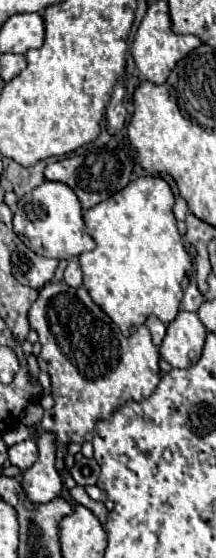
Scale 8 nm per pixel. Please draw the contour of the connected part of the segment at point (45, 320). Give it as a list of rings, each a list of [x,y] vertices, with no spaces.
[[[64,282],[46,284],[28,312],[28,322],[30,328],[38,332],[42,344],[40,352],[42,356],[38,358],[38,364],[40,370],[48,370],[54,396],[54,408],[44,412],[40,430],[56,434],[56,440],[62,444],[90,442],[98,420],[106,420],[118,406],[126,404],[128,398],[136,402],[148,398],[160,380],[160,368],[158,368],[160,354],[150,340],[148,328],[140,326],[132,336],[124,338],[120,328],[114,322],[110,322],[110,318],[92,302],[84,286],[72,288]]]

